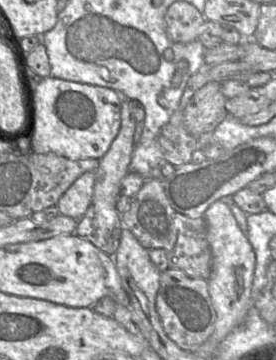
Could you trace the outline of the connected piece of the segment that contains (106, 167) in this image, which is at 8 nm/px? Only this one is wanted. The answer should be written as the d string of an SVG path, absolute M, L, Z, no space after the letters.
M123 97L121 103L121 125L118 135L113 140L107 153L99 160L95 171L94 192L86 213L78 220L73 234L91 242L107 255L115 255L120 244L122 223L121 214L116 210L117 198L120 195L120 184L129 172L129 165L134 151L134 133L137 121L132 114L130 101Z

